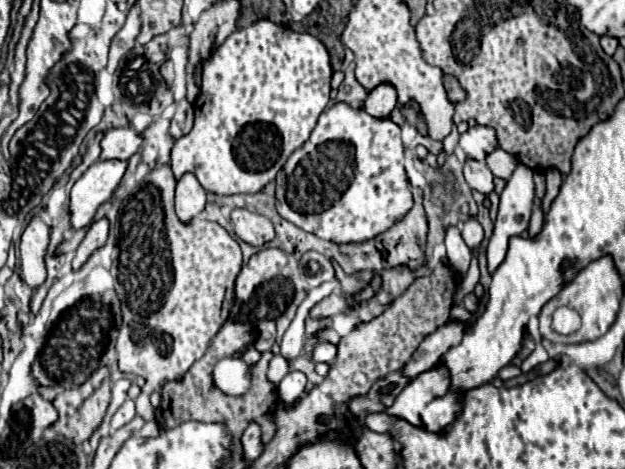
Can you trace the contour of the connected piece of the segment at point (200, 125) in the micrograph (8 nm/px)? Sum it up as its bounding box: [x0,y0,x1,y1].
[171,19,331,195]

